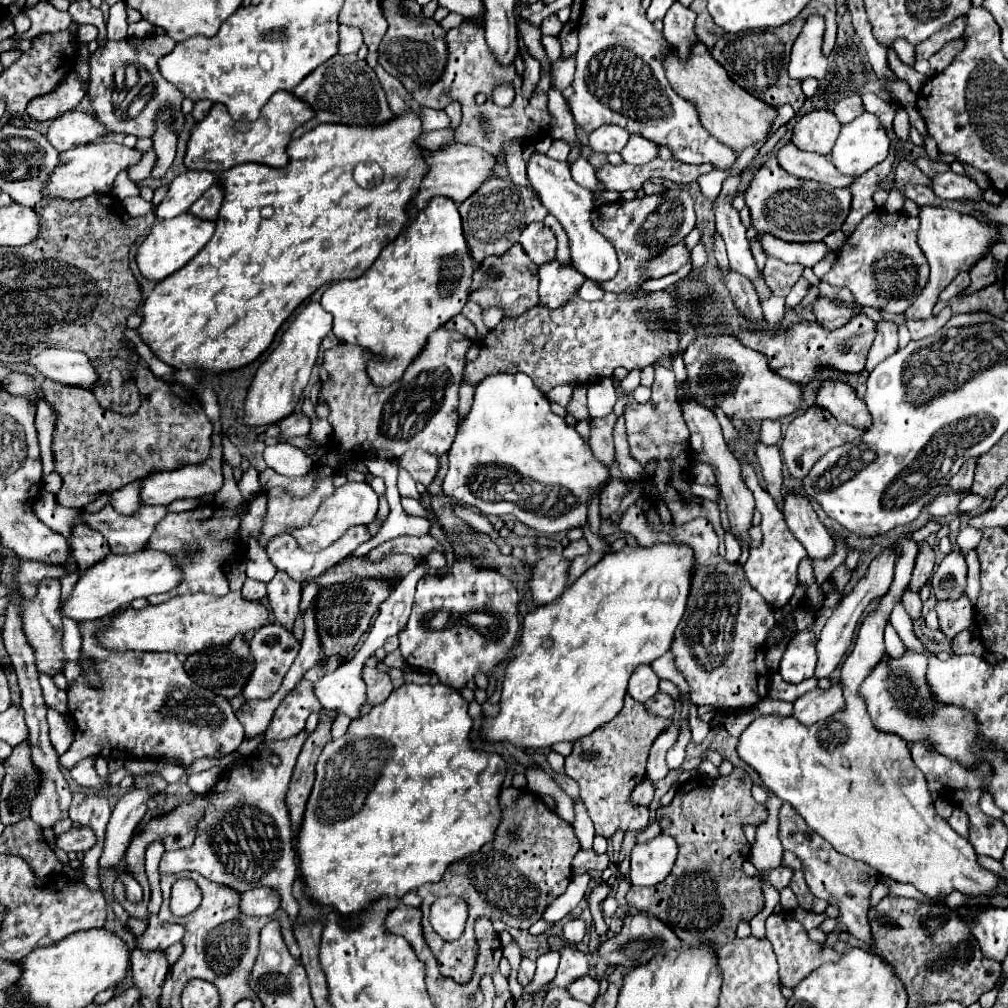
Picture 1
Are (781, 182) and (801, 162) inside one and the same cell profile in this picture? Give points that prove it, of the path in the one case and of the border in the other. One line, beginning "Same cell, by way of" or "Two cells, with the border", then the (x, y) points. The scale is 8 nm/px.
Two cells, with the border (775, 154), (776, 162), (793, 177), (820, 181), (834, 188), (850, 187)

